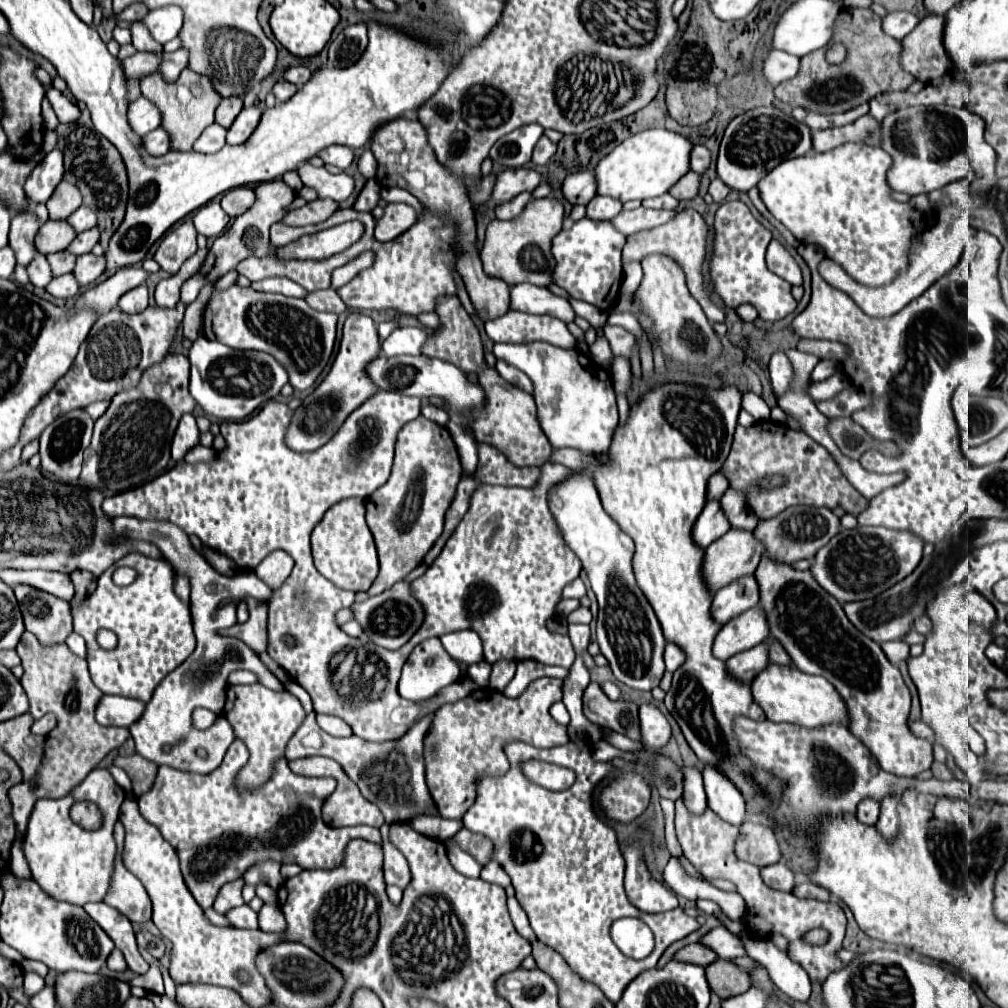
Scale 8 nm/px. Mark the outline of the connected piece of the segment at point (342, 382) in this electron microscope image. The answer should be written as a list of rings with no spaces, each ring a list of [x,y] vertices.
[[[349,313],[349,317],[345,319],[345,327],[343,327],[341,347],[331,365],[331,371],[319,383],[319,387],[303,399],[303,403],[291,415],[291,425],[287,427],[287,437],[285,437],[285,445],[289,449],[293,451],[319,449],[323,443],[329,441],[329,437],[333,437],[333,433],[343,425],[345,417],[351,411],[355,411],[361,403],[367,401],[367,397],[379,391],[365,373],[367,361],[375,359],[379,355],[379,349],[381,345],[379,345],[373,319],[363,313]]]

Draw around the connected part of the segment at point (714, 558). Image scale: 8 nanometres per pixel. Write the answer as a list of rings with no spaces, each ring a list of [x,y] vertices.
[[[729,529],[721,539],[705,549],[701,577],[711,595],[731,581],[753,575],[763,555],[763,545],[751,531]]]

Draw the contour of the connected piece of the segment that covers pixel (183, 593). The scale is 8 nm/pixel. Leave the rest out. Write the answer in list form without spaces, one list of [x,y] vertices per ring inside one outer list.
[[[175,571],[175,593],[179,593],[179,599],[181,601],[189,601],[189,591],[191,591],[189,579]]]

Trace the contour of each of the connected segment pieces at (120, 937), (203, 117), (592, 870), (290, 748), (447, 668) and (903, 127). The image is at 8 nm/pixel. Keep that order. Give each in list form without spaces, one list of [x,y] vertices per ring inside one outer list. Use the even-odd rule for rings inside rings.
[[[103,901],[101,903],[87,903],[83,909],[89,913],[89,917],[93,917],[99,923],[99,927],[105,929],[105,933],[113,939],[115,947],[123,951],[129,969],[135,971],[135,973],[147,973],[149,965],[141,957],[141,953],[137,951],[131,921],[125,915],[121,915],[117,909],[109,907]]]
[[[185,69],[175,83],[165,83],[159,73],[151,73],[141,79],[141,93],[161,109],[163,113],[161,127],[171,133],[171,151],[191,151],[197,137],[205,131],[205,127],[209,127],[215,121],[215,109],[221,101],[221,97],[211,87],[211,79],[197,75],[191,69]],[[179,89],[189,91],[187,101],[179,99]]]
[[[515,741],[509,743],[505,747],[505,753],[509,757],[511,769],[503,775],[503,777],[483,777],[479,781],[479,789],[477,789],[477,801],[471,805],[469,815],[463,817],[463,823],[469,831],[473,833],[481,833],[485,837],[489,837],[495,845],[495,861],[507,871],[507,875],[513,881],[515,893],[517,893],[517,901],[521,903],[521,907],[525,909],[529,923],[537,935],[537,939],[545,945],[549,945],[551,949],[555,949],[557,953],[561,953],[565,957],[565,961],[569,963],[569,967],[583,977],[585,981],[595,983],[597,987],[601,987],[601,991],[613,1001],[617,1003],[621,999],[621,993],[625,991],[625,987],[643,971],[653,969],[661,957],[661,953],[677,939],[683,939],[685,935],[689,935],[691,931],[699,929],[699,923],[685,915],[681,907],[671,909],[667,913],[643,913],[639,909],[635,909],[625,895],[623,889],[623,875],[625,875],[625,861],[623,855],[619,851],[617,845],[617,837],[615,831],[605,825],[593,811],[593,803],[591,803],[591,793],[595,789],[595,785],[611,771],[611,763],[597,763],[591,757],[591,745],[589,741],[569,741],[567,745],[561,747],[553,747],[553,749],[537,749],[531,747],[527,743]],[[529,759],[537,759],[537,761],[547,761],[547,763],[557,763],[563,767],[569,767],[575,771],[577,781],[565,789],[565,791],[549,791],[541,785],[531,783],[523,771],[521,765]],[[621,917],[637,917],[641,921],[645,921],[649,925],[649,929],[655,935],[655,949],[649,957],[635,961],[631,957],[625,957],[617,945],[611,941],[609,929],[613,925],[613,921],[621,919]]]
[[[309,713],[301,723],[301,727],[291,737],[291,743],[287,743],[285,757],[289,761],[311,755],[325,755],[335,759],[343,767],[347,777],[361,789],[361,795],[381,809],[385,825],[407,823],[419,815],[425,815],[431,809],[431,805],[435,805],[425,785],[425,761],[423,761],[423,737],[431,725],[431,719],[433,715],[423,717],[397,741],[369,743],[361,741],[355,735],[347,739],[331,737],[319,729],[315,713]]]
[[[435,637],[419,643],[403,665],[399,695],[411,701],[431,699],[439,689],[455,683],[461,671]]]
[[[949,105],[907,107],[897,109],[881,119],[881,149],[893,159],[887,171],[887,183],[893,191],[919,195],[945,187],[947,183],[965,179],[965,163],[973,169],[983,165],[995,165],[995,151],[983,139],[985,123],[969,109],[957,109]]]

